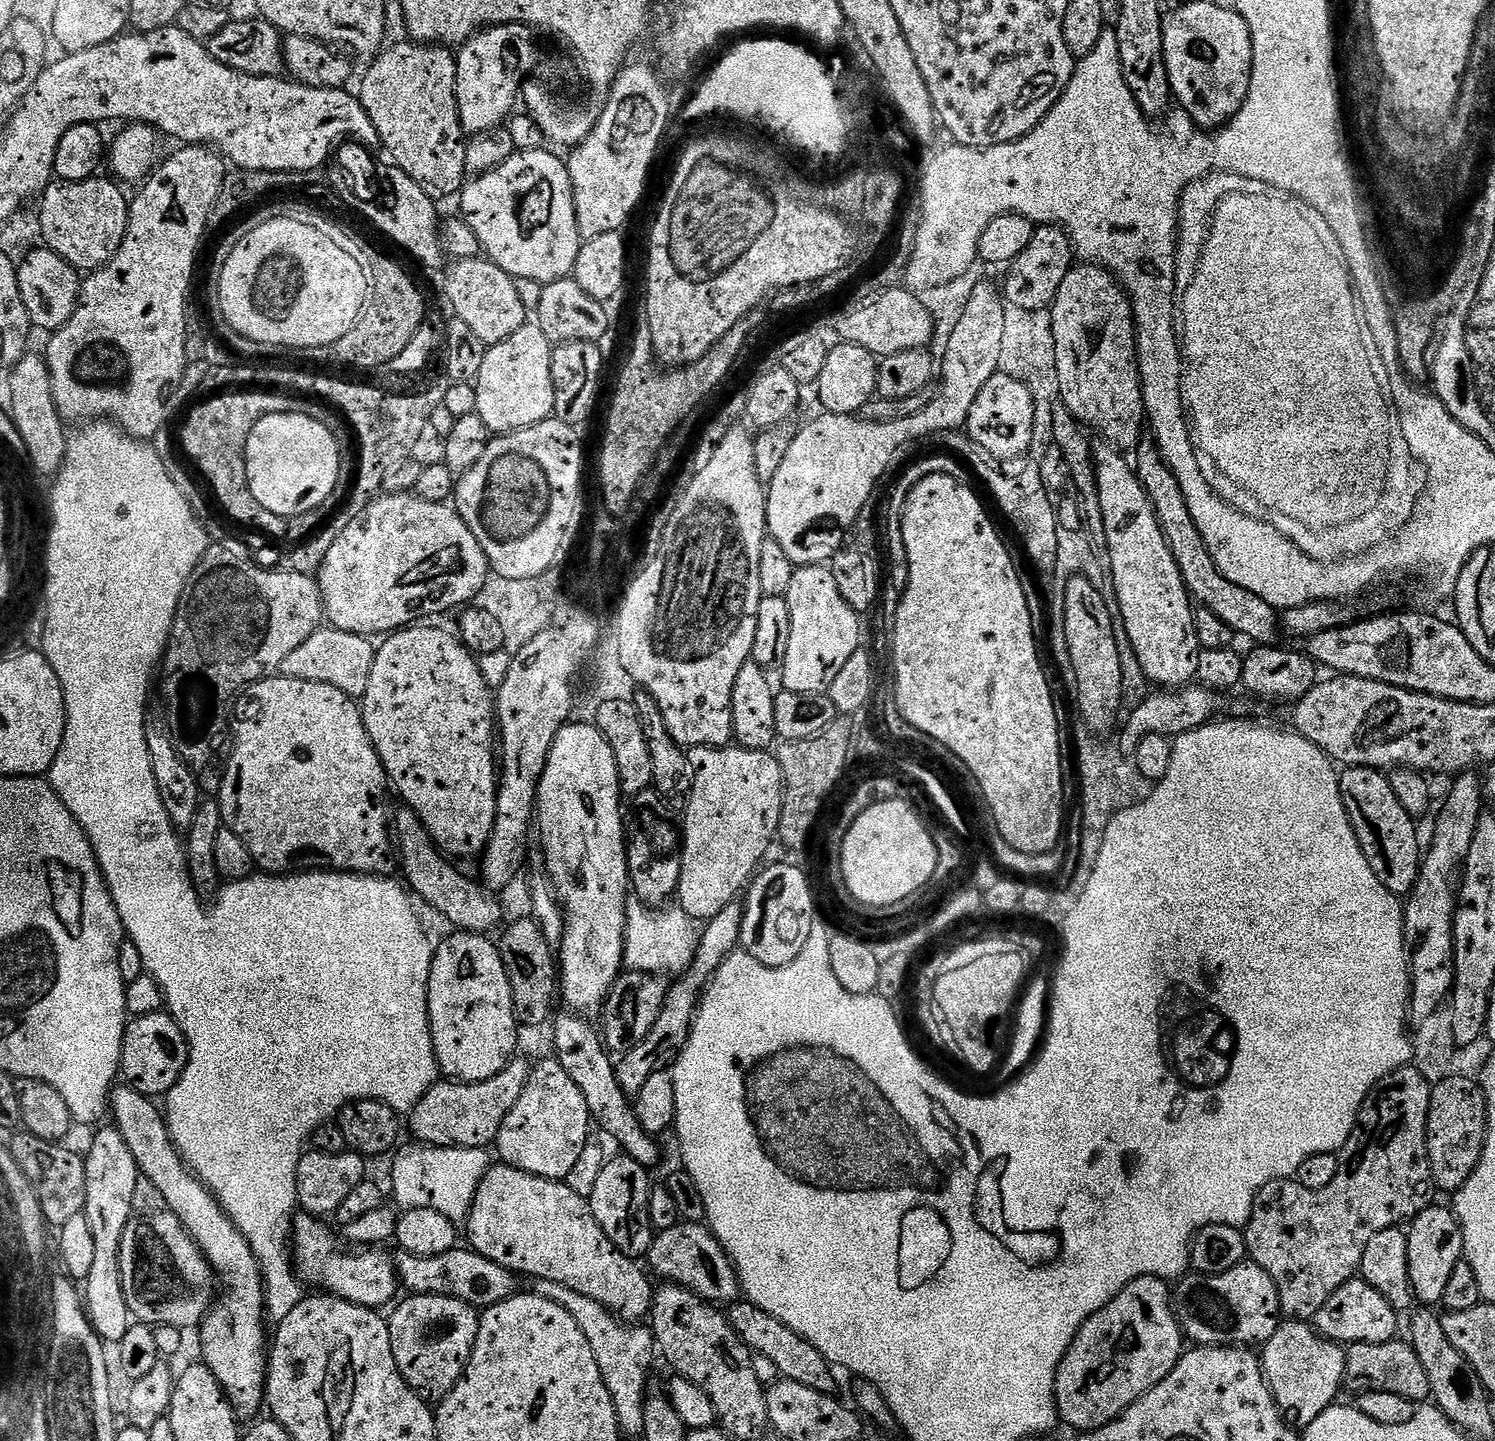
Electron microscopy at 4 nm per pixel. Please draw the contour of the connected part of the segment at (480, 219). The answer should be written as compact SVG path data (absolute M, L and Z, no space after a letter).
M515 151L502 166L490 170L485 176L469 179L459 193L459 215L478 234L483 255L517 281L533 280L543 286L573 275L580 253L580 231L576 221L576 207L567 163L555 156L555 151Z

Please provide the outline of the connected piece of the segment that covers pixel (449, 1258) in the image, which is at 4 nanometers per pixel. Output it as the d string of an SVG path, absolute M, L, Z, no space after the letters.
M457 1246L446 1254L433 1256L415 1256L403 1250L397 1253L394 1256L396 1274L403 1291L404 1288L406 1290L405 1293L414 1296L458 1298L477 1310L489 1308L498 1302L506 1302L511 1296L517 1295L517 1277L510 1269L498 1266L498 1262L490 1262L490 1258L473 1252L471 1247Z

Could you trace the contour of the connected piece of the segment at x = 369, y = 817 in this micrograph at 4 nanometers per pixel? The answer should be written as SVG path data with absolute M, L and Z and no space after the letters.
M273 674L267 680L259 680L244 689L233 703L232 735L234 747L232 757L228 759L228 768L218 795L220 813L225 828L233 831L249 848L255 860L255 867L264 874L299 874L301 872L355 872L358 876L387 876L397 871L398 856L394 851L394 836L390 831L390 820L384 817L382 809L376 805L376 799L386 788L384 767L370 742L370 734L364 725L364 713L361 705L353 697L334 690L322 682L295 680L283 674Z

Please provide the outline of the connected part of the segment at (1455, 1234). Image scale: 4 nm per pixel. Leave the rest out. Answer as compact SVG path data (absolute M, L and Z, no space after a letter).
M1429 1206L1420 1211L1410 1221L1410 1227L1407 1229L1412 1294L1424 1306L1440 1304L1442 1294L1446 1294L1446 1286L1454 1266L1458 1266L1464 1260L1464 1239L1460 1223L1456 1221L1455 1211L1451 1207L1436 1207Z

